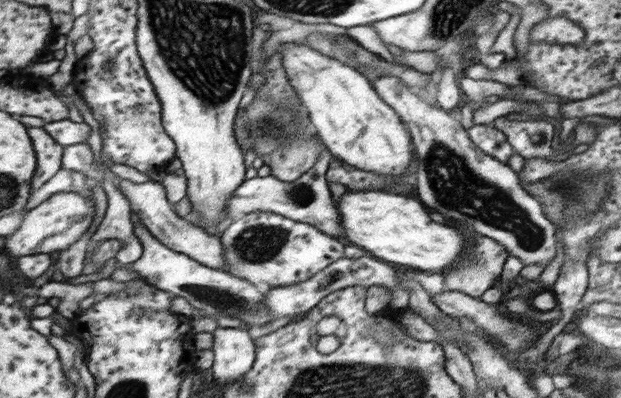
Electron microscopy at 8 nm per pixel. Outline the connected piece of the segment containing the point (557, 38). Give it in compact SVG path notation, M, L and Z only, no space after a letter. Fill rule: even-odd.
M554 16L538 22L529 33L529 41L550 45L580 45L586 32L566 17Z

